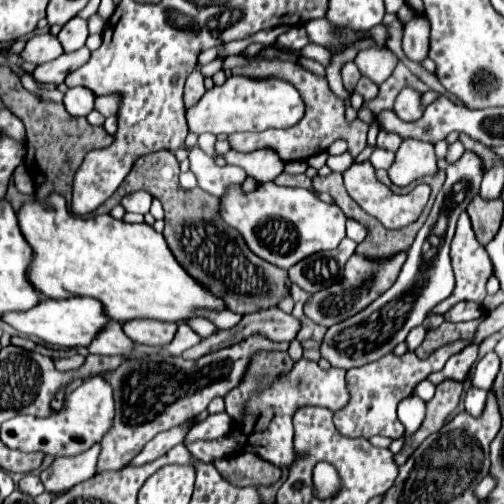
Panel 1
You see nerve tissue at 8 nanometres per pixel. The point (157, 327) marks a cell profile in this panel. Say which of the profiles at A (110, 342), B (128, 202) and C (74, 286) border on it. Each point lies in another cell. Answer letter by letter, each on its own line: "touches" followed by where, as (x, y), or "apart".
A: touches (127, 335)
B: apart
C: touches (152, 319)

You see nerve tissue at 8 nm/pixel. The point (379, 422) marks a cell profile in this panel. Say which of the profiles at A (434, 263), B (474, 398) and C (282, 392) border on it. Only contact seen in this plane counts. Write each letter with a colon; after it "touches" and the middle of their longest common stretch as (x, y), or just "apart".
A: touches (370, 362)
B: apart
C: touches (348, 393)

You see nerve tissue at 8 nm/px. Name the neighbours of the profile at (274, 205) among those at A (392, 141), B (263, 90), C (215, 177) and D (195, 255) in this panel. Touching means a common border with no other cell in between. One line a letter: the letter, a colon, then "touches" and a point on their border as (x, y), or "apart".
A: apart
B: apart
C: touches (227, 185)
D: touches (244, 240)

